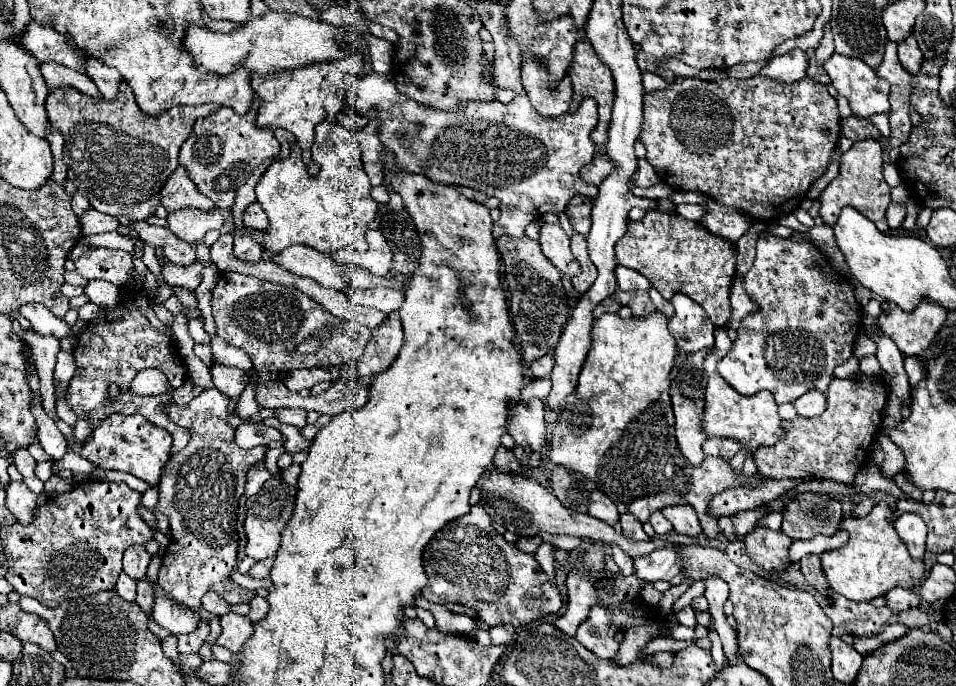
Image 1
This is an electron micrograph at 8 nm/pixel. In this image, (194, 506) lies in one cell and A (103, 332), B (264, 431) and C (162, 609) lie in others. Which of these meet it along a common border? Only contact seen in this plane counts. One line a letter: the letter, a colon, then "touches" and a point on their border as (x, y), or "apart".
A: touches (180, 425)
B: touches (245, 447)
C: touches (181, 603)

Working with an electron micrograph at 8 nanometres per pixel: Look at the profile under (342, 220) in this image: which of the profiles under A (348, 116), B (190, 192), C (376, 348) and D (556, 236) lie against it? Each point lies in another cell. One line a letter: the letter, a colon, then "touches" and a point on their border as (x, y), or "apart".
A: touches (345, 127)
B: apart
C: apart
D: apart

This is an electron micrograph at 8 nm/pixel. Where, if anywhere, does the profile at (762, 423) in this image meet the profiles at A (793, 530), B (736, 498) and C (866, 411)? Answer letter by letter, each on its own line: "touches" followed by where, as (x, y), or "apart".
A: apart
B: apart
C: touches (776, 442)

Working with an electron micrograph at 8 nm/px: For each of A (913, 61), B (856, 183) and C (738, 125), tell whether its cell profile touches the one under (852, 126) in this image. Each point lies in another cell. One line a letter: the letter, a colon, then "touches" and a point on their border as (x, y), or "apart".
A: apart
B: touches (867, 138)
C: touches (840, 126)

